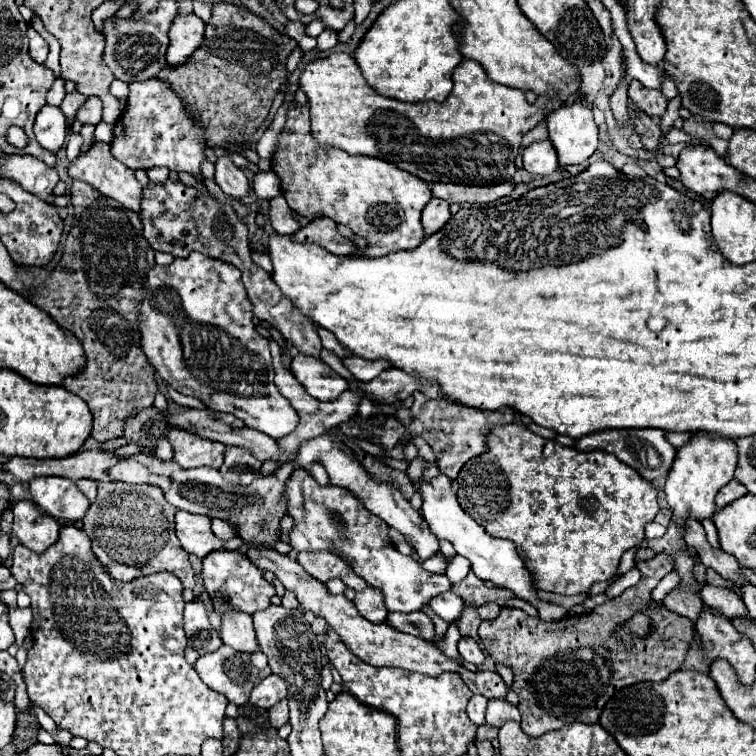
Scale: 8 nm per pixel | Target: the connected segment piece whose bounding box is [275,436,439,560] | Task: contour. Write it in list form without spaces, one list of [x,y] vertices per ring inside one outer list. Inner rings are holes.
[[[315,436],[313,440],[305,440],[305,442],[299,446],[297,456],[295,462],[285,464],[275,472],[275,477],[280,482],[286,482],[295,469],[295,466],[298,465],[299,467],[307,468],[307,466],[319,462],[319,464],[327,470],[331,484],[337,484],[337,486],[349,490],[355,498],[361,500],[361,504],[363,504],[371,514],[375,514],[377,518],[381,518],[383,522],[387,522],[391,528],[399,530],[399,532],[405,536],[407,544],[411,544],[411,548],[419,554],[421,560],[427,560],[427,558],[431,558],[431,556],[435,556],[435,554],[439,552],[439,538],[429,530],[429,526],[427,526],[425,518],[419,514],[419,510],[415,510],[415,508],[409,504],[409,500],[407,500],[399,490],[395,490],[391,484],[381,482],[381,480],[377,480],[375,476],[371,476],[371,474],[361,466],[359,460],[351,458],[349,454],[345,454],[345,452],[339,448],[339,444],[333,442],[329,436]]]

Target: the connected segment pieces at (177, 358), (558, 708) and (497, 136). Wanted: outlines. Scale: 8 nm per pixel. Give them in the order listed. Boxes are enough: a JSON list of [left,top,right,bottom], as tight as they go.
[[139,252,299,438],[479,554,693,736],[299,52,549,186]]

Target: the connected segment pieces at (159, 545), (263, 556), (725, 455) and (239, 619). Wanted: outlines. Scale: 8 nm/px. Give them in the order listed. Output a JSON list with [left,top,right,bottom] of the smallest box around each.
[[83,482,195,588],[247,548,507,698],[665,432,737,526],[219,612,259,652]]

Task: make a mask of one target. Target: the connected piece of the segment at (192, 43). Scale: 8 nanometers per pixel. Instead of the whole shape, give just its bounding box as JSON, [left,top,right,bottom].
[167,14,205,66]

